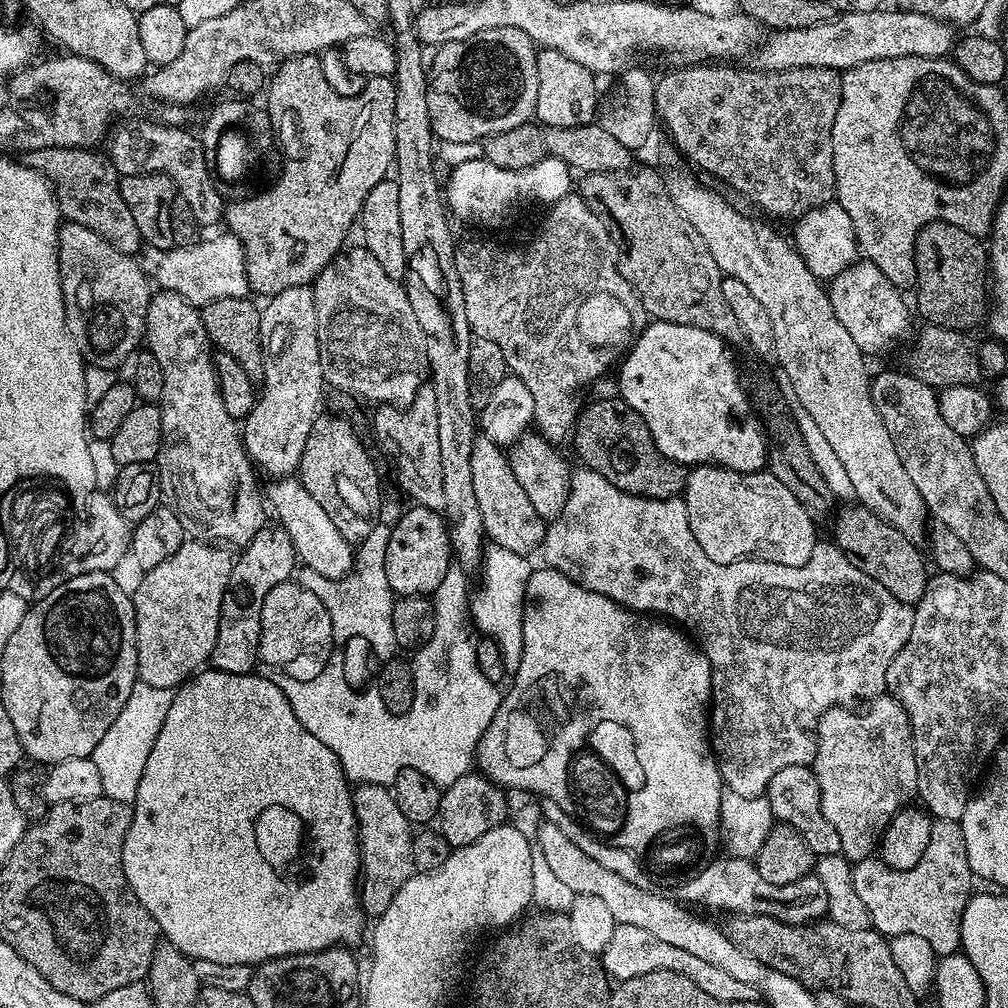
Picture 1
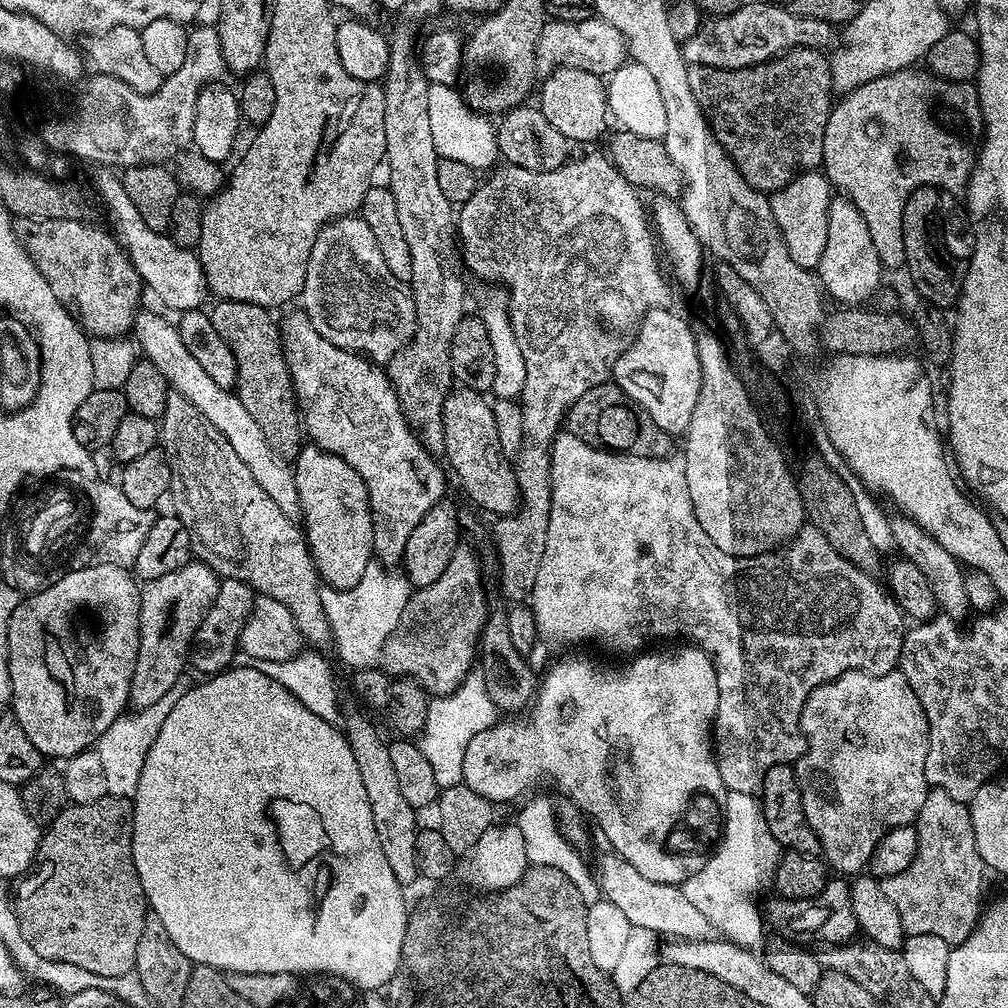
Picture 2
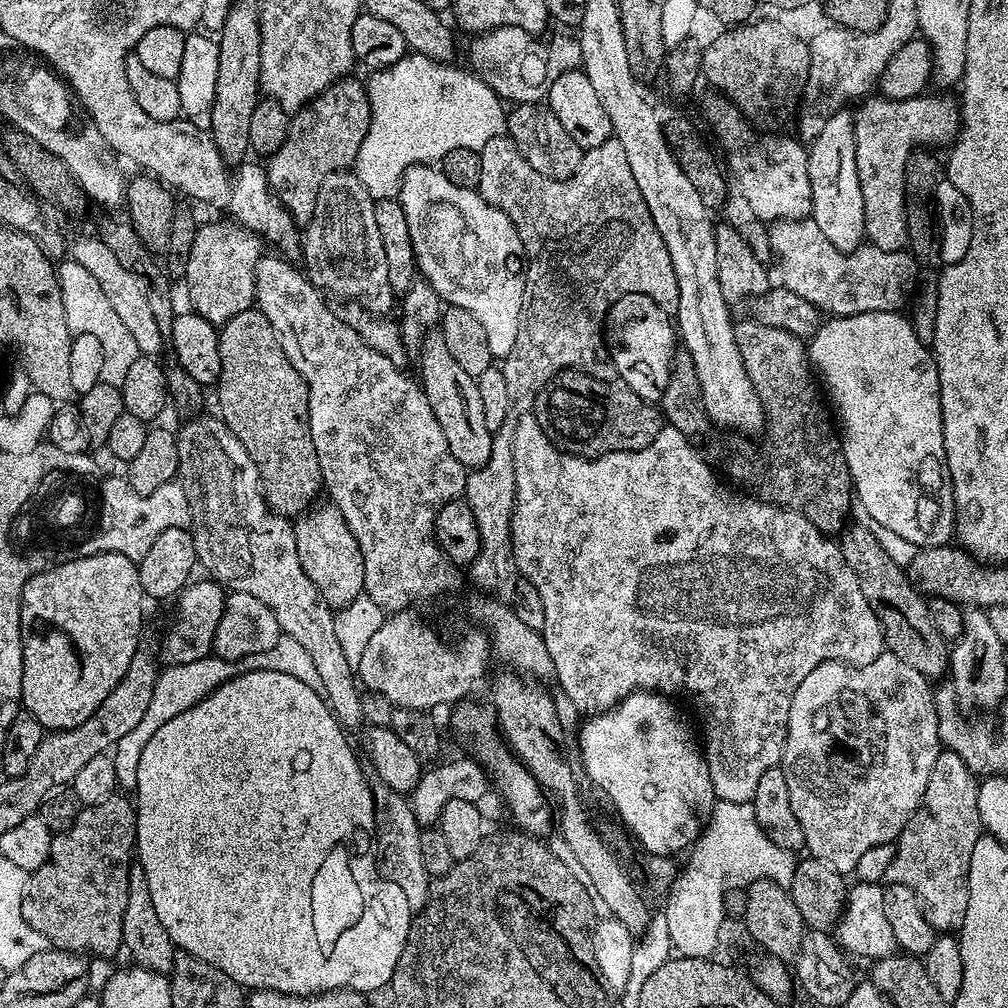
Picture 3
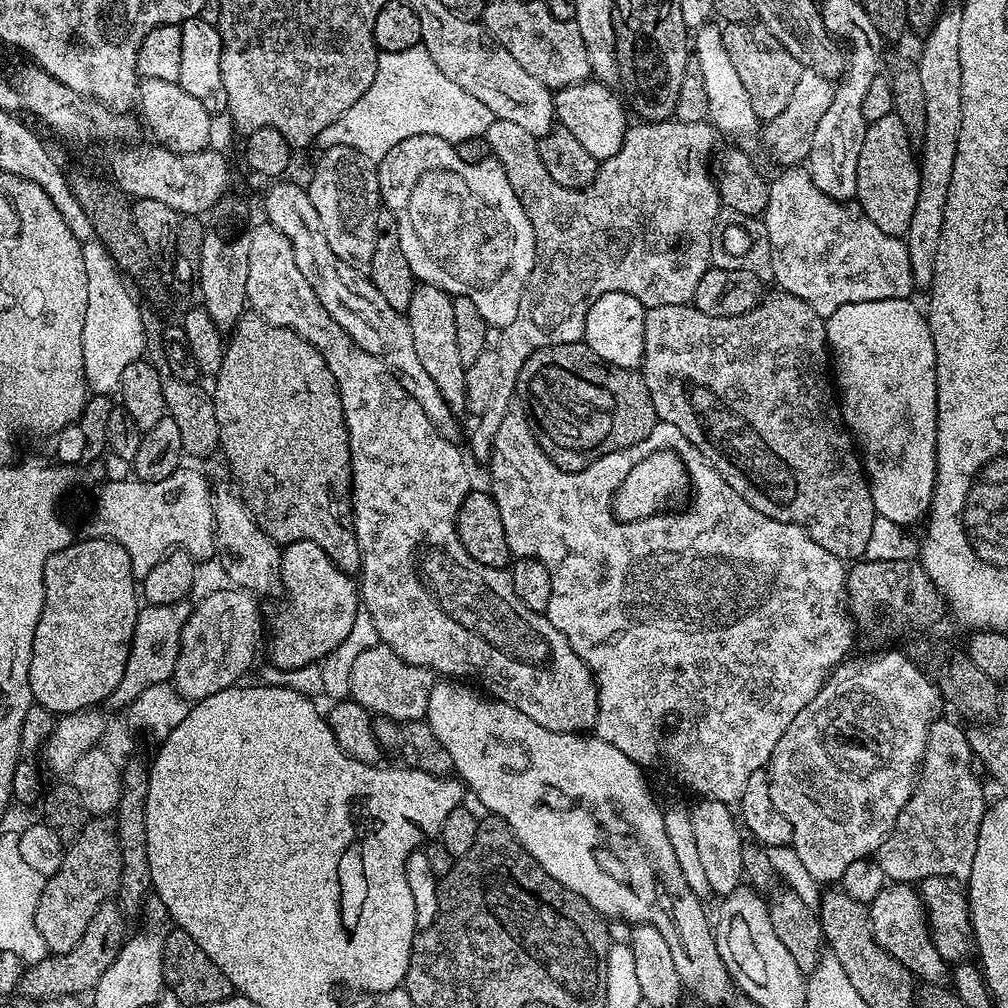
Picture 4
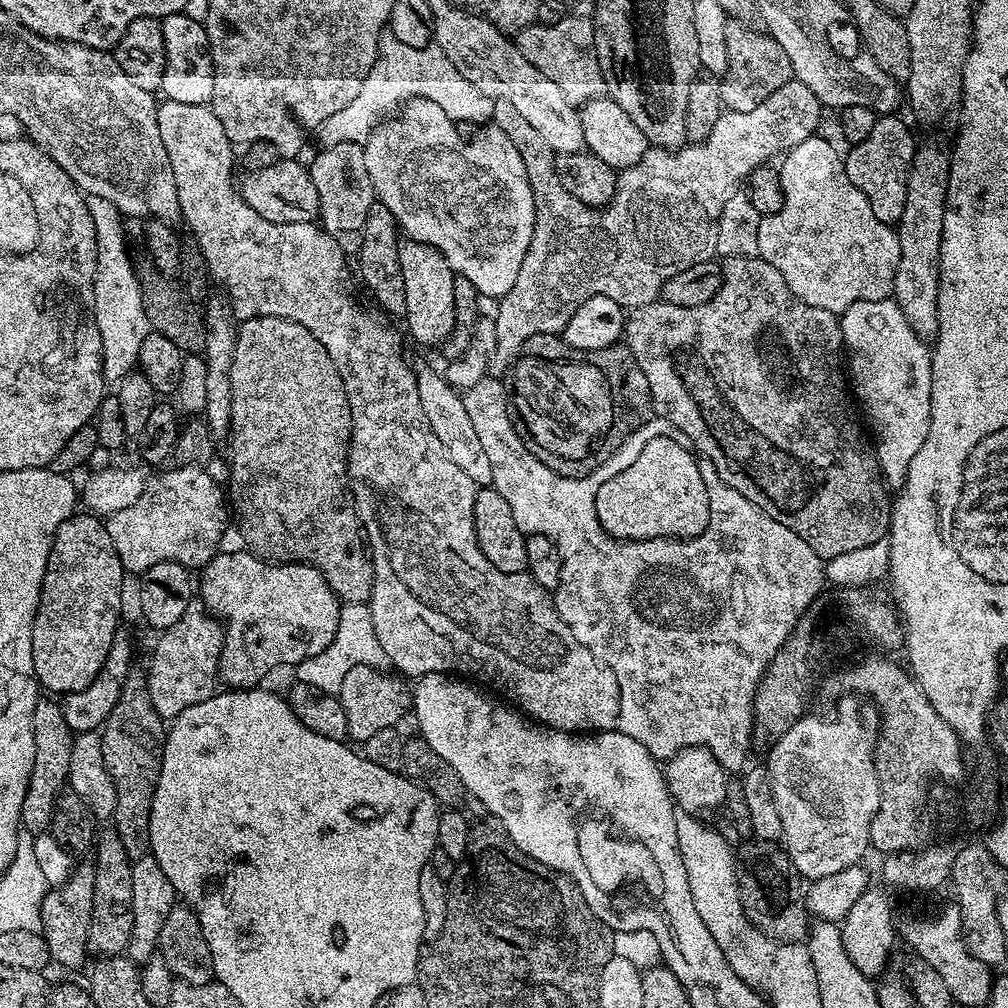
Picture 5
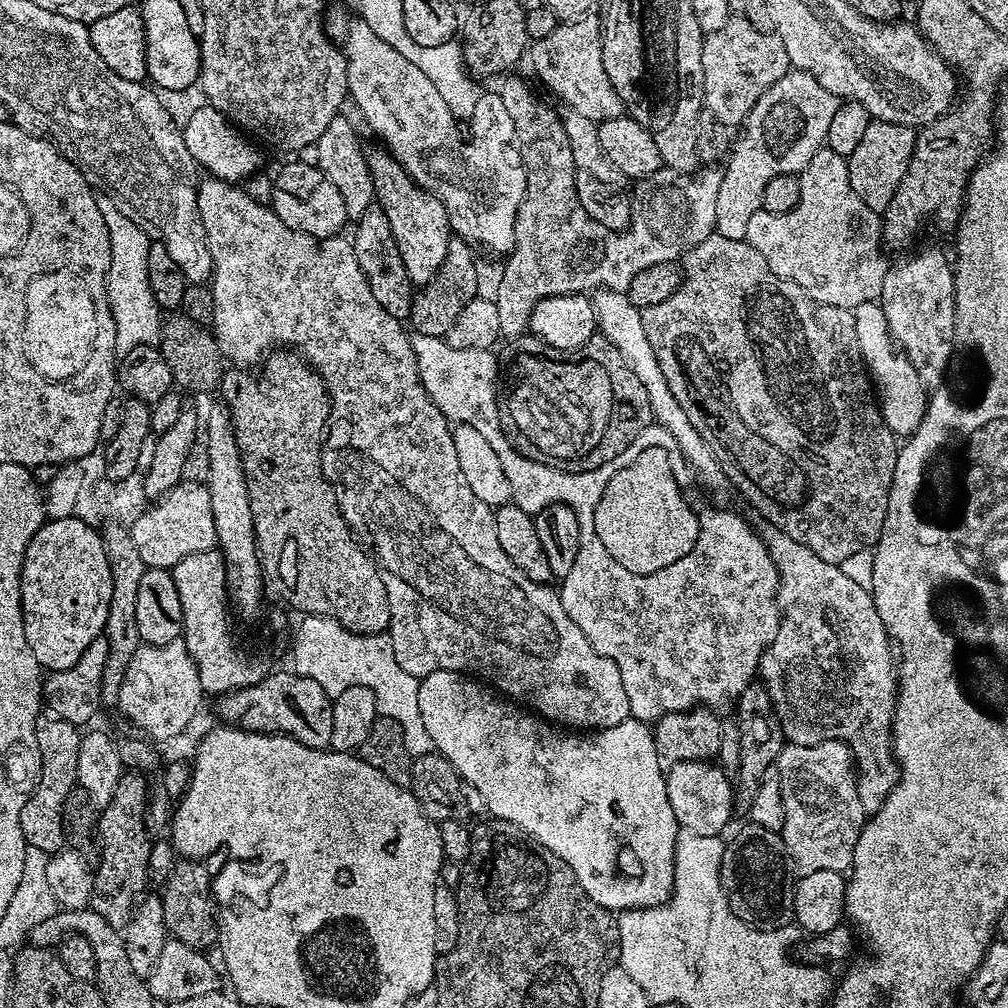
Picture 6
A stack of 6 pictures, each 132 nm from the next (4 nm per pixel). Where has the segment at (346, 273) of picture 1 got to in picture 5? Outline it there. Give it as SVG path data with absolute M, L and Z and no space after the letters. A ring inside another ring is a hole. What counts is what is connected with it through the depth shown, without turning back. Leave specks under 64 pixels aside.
M339 142L329 148L321 147L310 169L314 187L320 199L319 223L324 231L338 242L346 254L359 253L362 246L362 230L366 227L366 214L376 200L370 174L366 174L366 158L361 145Z

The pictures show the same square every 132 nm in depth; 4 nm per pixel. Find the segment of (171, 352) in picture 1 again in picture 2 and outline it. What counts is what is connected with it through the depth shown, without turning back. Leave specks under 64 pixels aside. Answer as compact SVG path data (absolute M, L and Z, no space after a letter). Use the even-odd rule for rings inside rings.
M169 393L158 427L159 443L172 471L170 501L190 534L193 557L213 568L217 576L246 582L253 592L282 602L294 614L301 637L307 643L309 640L313 649L327 649L332 631L322 610L322 581L312 564L301 525L278 510L270 494L254 482L246 462L234 454L234 446L186 398Z

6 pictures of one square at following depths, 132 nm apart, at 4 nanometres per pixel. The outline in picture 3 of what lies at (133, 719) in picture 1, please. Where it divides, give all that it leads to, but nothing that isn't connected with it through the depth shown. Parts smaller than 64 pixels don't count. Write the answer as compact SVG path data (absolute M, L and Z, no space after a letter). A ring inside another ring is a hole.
M215 654L193 662L167 665L156 678L154 694L146 708L145 716L130 730L129 734L120 738L112 750L112 757L115 762L115 776L117 785L124 790L135 789L138 778L138 763L143 747L150 742L155 731L164 726L170 719L182 714L191 706L196 705L202 698L208 697L214 689L228 681L230 677L240 673L250 673L249 668L240 668L234 660L222 659Z

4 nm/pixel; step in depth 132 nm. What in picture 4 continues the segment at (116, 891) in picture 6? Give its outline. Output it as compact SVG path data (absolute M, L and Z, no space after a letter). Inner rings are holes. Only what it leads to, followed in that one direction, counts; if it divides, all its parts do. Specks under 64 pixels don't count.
M119 903L101 904L94 918L90 918L86 934L78 938L75 946L59 954L48 954L44 959L25 967L18 985L19 995L29 1000L46 1000L54 996L80 996L85 994L84 992L91 993L125 944L124 923L126 917L121 912Z

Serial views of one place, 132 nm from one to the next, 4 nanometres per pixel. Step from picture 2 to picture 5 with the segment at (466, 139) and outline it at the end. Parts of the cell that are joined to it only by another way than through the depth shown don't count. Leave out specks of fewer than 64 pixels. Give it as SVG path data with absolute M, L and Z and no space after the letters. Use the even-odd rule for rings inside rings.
M386 30L381 33L379 54L370 74L366 74L357 97L317 129L317 143L323 148L338 145L339 142L363 145L381 121L389 119L405 104L415 99L437 103L458 124L472 122L472 125L478 126L491 121L493 114L494 100L483 96L473 83L462 78L462 74L458 73L458 68L446 57L444 50L435 44L427 48L407 46ZM452 96L456 96L460 104L452 104Z

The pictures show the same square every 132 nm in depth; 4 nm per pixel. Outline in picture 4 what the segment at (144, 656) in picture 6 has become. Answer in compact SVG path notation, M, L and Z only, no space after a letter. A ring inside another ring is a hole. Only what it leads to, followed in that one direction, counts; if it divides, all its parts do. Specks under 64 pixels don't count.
M224 586L221 592L212 592L200 601L195 601L188 616L186 626L180 635L180 653L176 656L176 665L171 685L184 701L195 702L210 698L222 690L239 685L248 672L252 659L256 656L256 639L260 636L260 610L256 606L257 597L235 586Z

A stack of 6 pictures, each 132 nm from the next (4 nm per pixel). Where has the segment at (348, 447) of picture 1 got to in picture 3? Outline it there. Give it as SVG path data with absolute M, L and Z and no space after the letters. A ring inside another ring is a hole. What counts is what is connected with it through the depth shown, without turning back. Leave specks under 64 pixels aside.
M334 506L320 507L313 507L295 521L294 542L298 546L298 558L302 562L302 570L306 570L306 578L314 582L333 610L339 610L350 606L350 602L364 591L362 550L358 550L358 538L354 538L340 511Z

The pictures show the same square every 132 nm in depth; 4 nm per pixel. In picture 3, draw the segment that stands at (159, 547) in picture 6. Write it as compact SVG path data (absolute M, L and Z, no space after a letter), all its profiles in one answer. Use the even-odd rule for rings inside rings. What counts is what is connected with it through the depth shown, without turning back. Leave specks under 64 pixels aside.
M109 475L103 487L102 498L98 505L101 530L88 544L88 553L120 552L126 558L139 561L154 546L162 530L183 528L191 521L192 511L186 498L186 490L179 482L158 486L154 494L138 494L127 479Z

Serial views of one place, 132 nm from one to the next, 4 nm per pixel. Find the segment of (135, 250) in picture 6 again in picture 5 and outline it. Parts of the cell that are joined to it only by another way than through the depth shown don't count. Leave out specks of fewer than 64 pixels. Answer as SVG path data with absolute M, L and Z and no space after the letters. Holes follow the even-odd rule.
M87 194L84 201L94 218L94 226L98 229L98 236L102 241L96 257L96 281L92 287L90 311L102 338L105 385L116 386L125 375L137 367L138 350L142 350L142 338L146 338L150 330L150 321L146 318L146 310L142 310L142 290L136 277L137 265L132 264L128 244L124 241L124 228L120 225L122 214L109 200L98 198L98 194Z

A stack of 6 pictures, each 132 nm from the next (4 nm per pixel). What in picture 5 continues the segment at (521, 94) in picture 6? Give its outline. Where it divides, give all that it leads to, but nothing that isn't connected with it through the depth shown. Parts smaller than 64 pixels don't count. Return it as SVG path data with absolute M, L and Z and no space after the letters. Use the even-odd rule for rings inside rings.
M794 78L790 82L786 82L786 86L774 90L774 94L770 94L770 98L758 102L758 106L754 106L754 110L746 110L745 112L721 111L714 122L714 130L710 130L710 134L702 142L688 142L683 148L675 150L649 147L648 153L637 164L629 168L619 169L614 198L609 204L605 204L603 208L597 210L579 202L578 198L565 190L562 182L558 182L556 154L552 151L552 147L542 140L542 134L538 134L538 130L534 130L534 126L530 126L530 122L526 122L526 118L522 117L522 114L518 114L518 110L514 110L514 106L510 106L509 101L506 99L494 100L491 123L497 124L510 137L510 142L514 142L514 147L522 157L522 163L526 165L526 175L529 178L530 188L533 190L534 206L536 207L536 224L533 226L533 237L530 238L530 250L526 250L526 258L522 258L522 270L518 270L518 278L514 282L514 286L510 286L510 290L499 297L500 305L495 320L496 349L488 360L487 371L493 377L503 377L508 368L516 361L516 357L520 355L521 346L530 338L534 338L534 334L563 333L566 322L570 322L574 310L578 310L578 306L582 306L582 302L586 302L586 298L594 298L595 296L614 298L614 302L618 302L621 308L625 310L646 306L653 303L661 295L664 284L670 278L674 278L674 274L682 274L682 270L690 270L690 266L698 266L702 262L713 259L716 256L716 247L718 246L720 215L732 193L737 191L739 184L736 183L739 180L741 183L756 168L767 165L772 162L772 159L775 161L781 154L787 154L794 146L798 146L798 142L806 142L806 138L817 135L819 128L816 127L820 124L820 111L822 111L822 105L820 99L814 94L814 90L810 90L810 86L806 86L802 81Z

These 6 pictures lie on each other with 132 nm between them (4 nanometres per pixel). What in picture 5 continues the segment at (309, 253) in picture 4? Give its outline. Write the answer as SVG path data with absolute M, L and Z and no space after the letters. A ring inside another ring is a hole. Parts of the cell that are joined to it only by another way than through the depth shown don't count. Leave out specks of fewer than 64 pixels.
M416 364L414 368L418 382L418 398L422 401L422 410L426 413L426 422L430 422L430 430L438 434L438 442L446 446L446 454L459 468L472 479L477 486L488 486L492 483L492 467L490 457L482 447L482 438L474 430L474 422L470 422L470 414L466 414L463 395L450 386L443 373L428 364Z

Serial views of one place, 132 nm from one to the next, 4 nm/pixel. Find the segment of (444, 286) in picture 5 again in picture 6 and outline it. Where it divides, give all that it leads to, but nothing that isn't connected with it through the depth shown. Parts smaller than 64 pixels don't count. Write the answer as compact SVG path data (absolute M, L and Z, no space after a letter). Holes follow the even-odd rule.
M383 147L367 153L368 173L372 176L374 186L374 200L381 210L386 214L390 222L390 230L394 230L394 242L398 242L398 254L402 254L402 266L406 266L406 274L412 280L413 285L422 286L434 278L442 264L442 258L446 256L448 241L453 239L454 233L451 224L447 220L447 212L442 202L432 193L428 193L423 186L413 180L409 172L394 159L391 152Z

